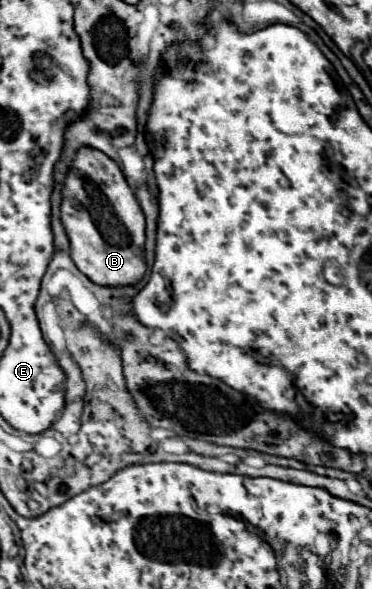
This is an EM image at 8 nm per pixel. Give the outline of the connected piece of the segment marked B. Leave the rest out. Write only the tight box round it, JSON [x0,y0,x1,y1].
[60,147,146,285]

